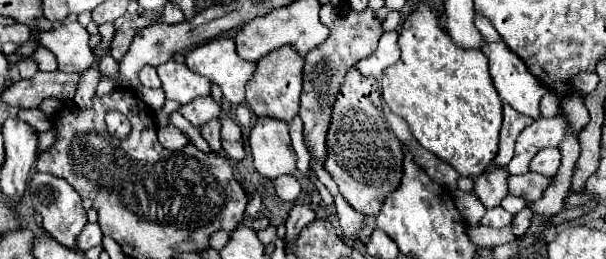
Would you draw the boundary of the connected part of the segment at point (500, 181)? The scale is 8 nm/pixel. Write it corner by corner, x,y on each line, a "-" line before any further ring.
501,167
475,177
475,195
481,199
481,203
485,203
485,209
499,207
499,203
507,195
505,177
509,177
509,173

